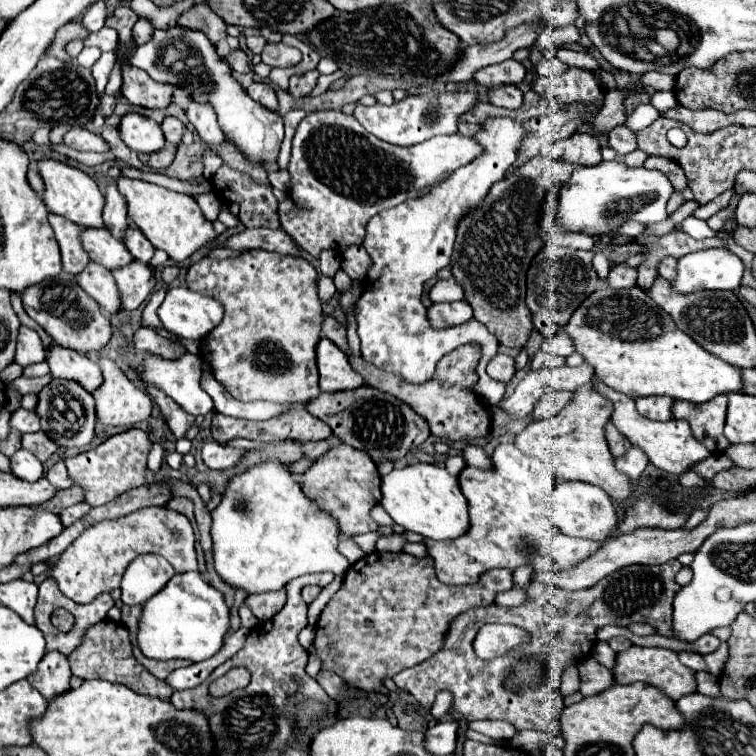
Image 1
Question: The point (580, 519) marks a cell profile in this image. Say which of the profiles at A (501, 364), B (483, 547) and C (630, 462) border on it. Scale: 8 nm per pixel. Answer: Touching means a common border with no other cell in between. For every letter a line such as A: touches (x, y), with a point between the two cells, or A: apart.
A: apart
B: touches (572, 536)
C: apart

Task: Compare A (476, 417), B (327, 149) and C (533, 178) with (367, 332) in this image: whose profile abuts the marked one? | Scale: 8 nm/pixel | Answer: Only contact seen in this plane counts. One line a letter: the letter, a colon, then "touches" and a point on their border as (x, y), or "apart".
A: touches (434, 369)
B: touches (428, 191)
C: touches (465, 215)

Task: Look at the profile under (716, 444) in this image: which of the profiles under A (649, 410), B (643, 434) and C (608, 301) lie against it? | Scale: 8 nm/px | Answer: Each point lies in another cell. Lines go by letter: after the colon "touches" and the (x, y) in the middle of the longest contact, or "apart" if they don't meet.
A: touches (671, 409)
B: touches (693, 434)
C: touches (701, 402)

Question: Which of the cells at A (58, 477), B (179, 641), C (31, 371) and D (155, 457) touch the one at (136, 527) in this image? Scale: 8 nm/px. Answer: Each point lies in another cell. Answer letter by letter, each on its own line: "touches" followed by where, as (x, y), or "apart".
A: apart
B: touches (186, 572)
C: apart
D: apart

